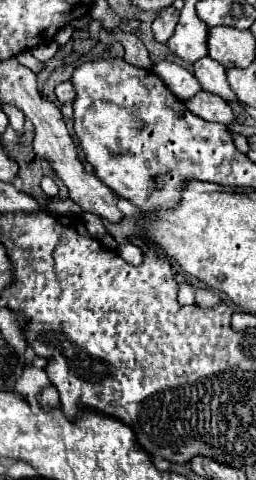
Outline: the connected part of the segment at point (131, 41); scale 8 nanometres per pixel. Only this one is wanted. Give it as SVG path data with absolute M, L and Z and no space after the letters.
M116 28L112 34L118 38L118 42L122 42L124 50L126 50L126 54L124 54L124 60L126 62L130 62L134 66L140 66L140 68L146 68L146 70L152 70L152 60L148 56L148 50L138 40L136 34L126 34L120 28Z

